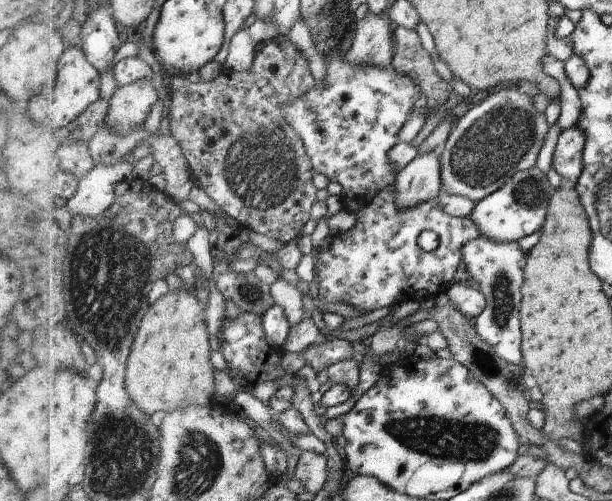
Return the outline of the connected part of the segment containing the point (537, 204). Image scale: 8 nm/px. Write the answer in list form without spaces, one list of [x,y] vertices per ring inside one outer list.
[[[537,166],[517,174],[494,194],[476,204],[469,218],[479,228],[480,235],[501,243],[518,241],[542,230],[547,221],[555,188]]]

